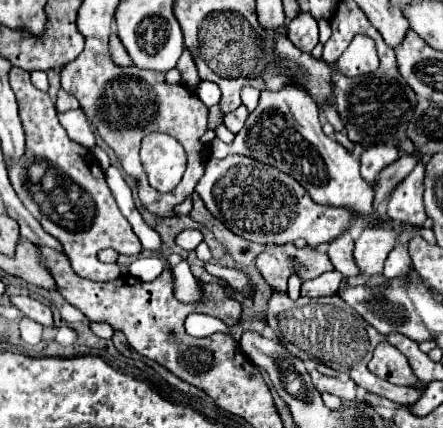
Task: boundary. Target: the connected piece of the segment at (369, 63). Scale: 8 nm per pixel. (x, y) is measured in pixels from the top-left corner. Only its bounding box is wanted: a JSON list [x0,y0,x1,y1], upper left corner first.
[334,35,378,77]

